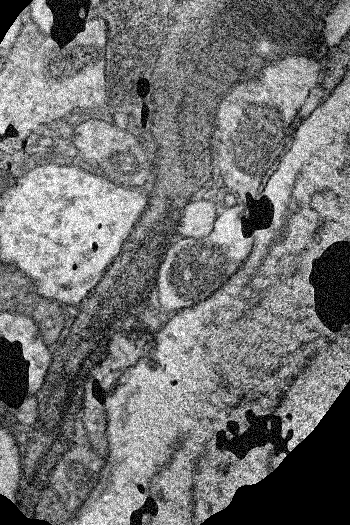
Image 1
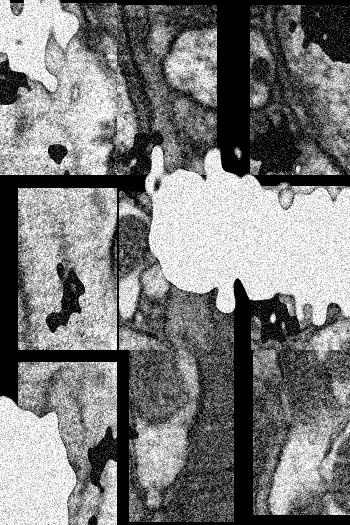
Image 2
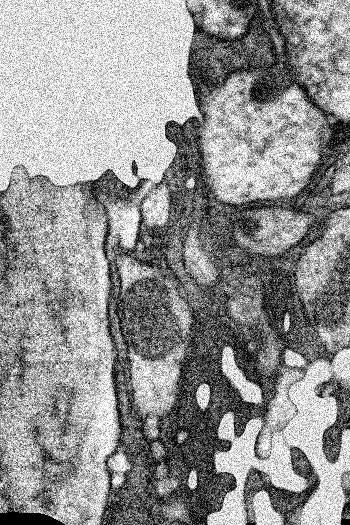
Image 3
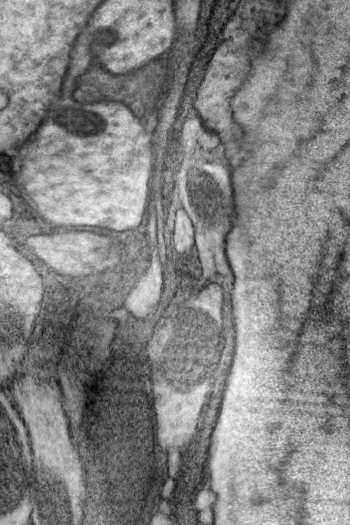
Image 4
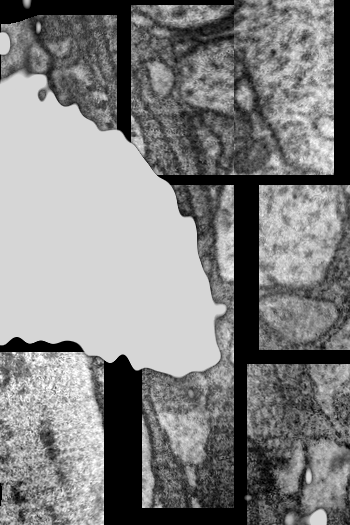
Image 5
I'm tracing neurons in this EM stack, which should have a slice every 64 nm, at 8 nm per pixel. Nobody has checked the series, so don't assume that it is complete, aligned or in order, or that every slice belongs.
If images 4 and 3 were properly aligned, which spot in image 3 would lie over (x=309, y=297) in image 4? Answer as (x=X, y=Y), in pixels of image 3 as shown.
(x=36, y=255)

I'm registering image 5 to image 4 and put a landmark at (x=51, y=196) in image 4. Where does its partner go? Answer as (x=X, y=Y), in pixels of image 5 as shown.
(x=310, y=250)

